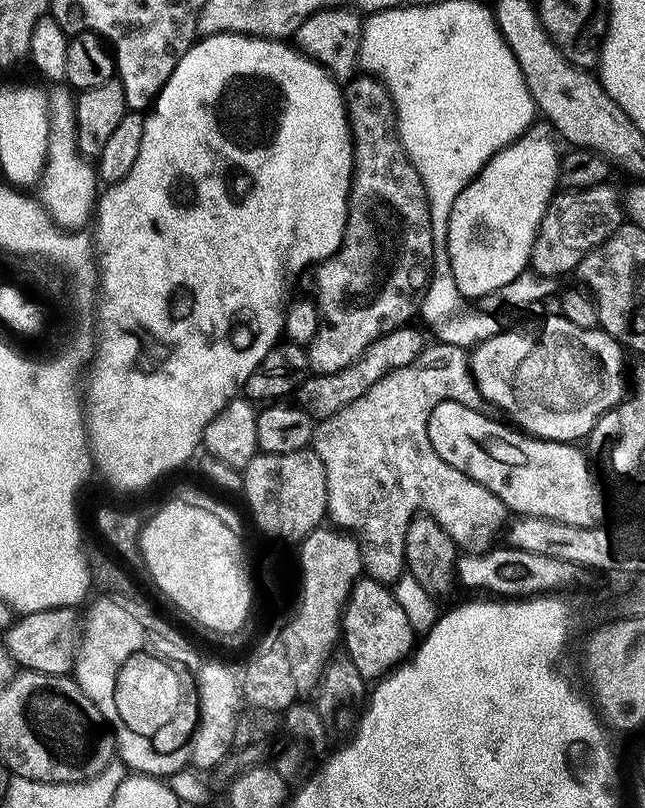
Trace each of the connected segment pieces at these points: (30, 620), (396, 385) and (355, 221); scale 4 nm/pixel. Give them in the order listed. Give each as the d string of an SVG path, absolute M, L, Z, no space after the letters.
M75 607L51 608L23 613L13 619L2 632L2 643L12 658L13 665L30 672L69 675L75 669L82 639L82 616Z
M432 342L425 347L422 354L418 354L418 358L414 358L414 362L410 362L410 366L402 366L402 370L394 370L390 374L386 374L386 378L382 378L382 382L374 382L374 386L370 386L370 390L366 390L366 394L362 394L362 398L350 402L350 406L342 406L342 410L338 410L338 414L330 414L330 418L319 421L316 425L316 434L310 448L311 451L318 454L318 458L322 458L322 466L326 470L327 519L335 527L355 536L364 555L365 573L384 585L394 585L399 577L406 572L404 558L406 530L415 516L423 514L434 518L434 522L438 522L438 526L442 526L442 530L446 530L446 534L450 534L450 538L456 543L457 549L463 550L465 553L487 552L497 543L496 535L499 532L501 535L502 529L509 523L510 513L508 507L497 496L490 494L490 490L486 490L486 486L474 482L474 478L462 474L462 470L454 470L454 466L450 466L450 462L442 462L442 458L438 458L438 450L434 450L434 446L430 444L428 423L430 422L430 414L438 406L438 402L457 400L463 404L472 404L474 400L472 396L474 397L474 381L469 353L456 345Z
M356 74L343 85L342 91L344 94L344 108L348 112L348 125L352 135L352 189L348 191L348 221L344 227L344 237L340 243L340 249L332 256L321 260L314 268L314 273L316 272L314 299L316 305L320 307L320 329L318 334L314 334L311 344L307 345L313 373L321 372L322 374L334 374L338 370L342 370L342 366L350 366L350 362L357 360L383 332L389 332L407 325L411 321L408 319L412 315L415 317L419 313L420 303L423 302L423 296L433 272L432 242L434 235L431 232L430 210L428 209L426 190L422 186L422 178L418 174L418 170L414 170L410 158L404 152L404 147L396 130L396 108L392 104L392 96L388 93L388 88L375 76Z

